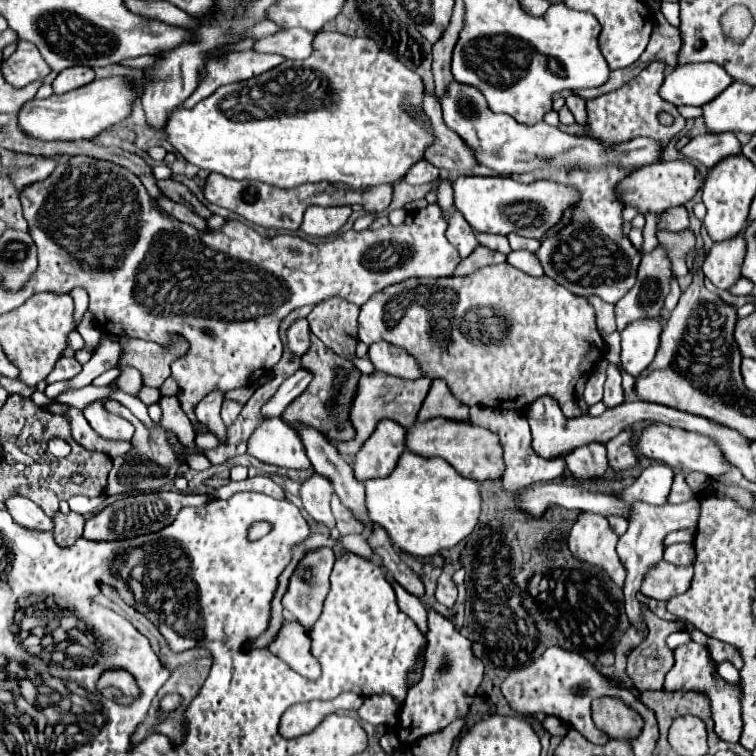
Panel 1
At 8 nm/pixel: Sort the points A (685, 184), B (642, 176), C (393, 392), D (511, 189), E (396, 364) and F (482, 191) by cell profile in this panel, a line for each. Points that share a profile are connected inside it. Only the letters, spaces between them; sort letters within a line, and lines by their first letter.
A B
C
D F
E

